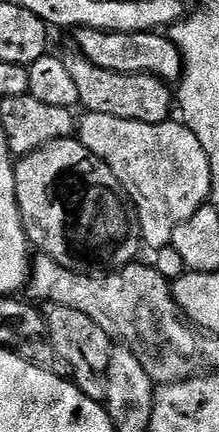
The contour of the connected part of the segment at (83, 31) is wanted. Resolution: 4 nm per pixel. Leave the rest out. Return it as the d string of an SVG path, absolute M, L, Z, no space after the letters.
M80 27L74 32L79 54L84 55L93 65L117 73L130 75L155 75L159 79L175 81L183 74L183 58L179 46L171 42L166 34L154 31L141 33L117 33L89 27Z

